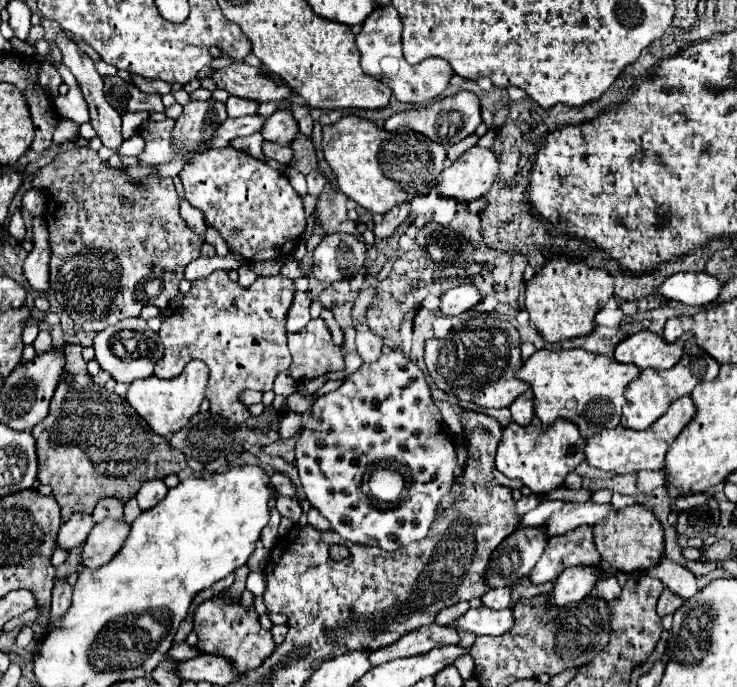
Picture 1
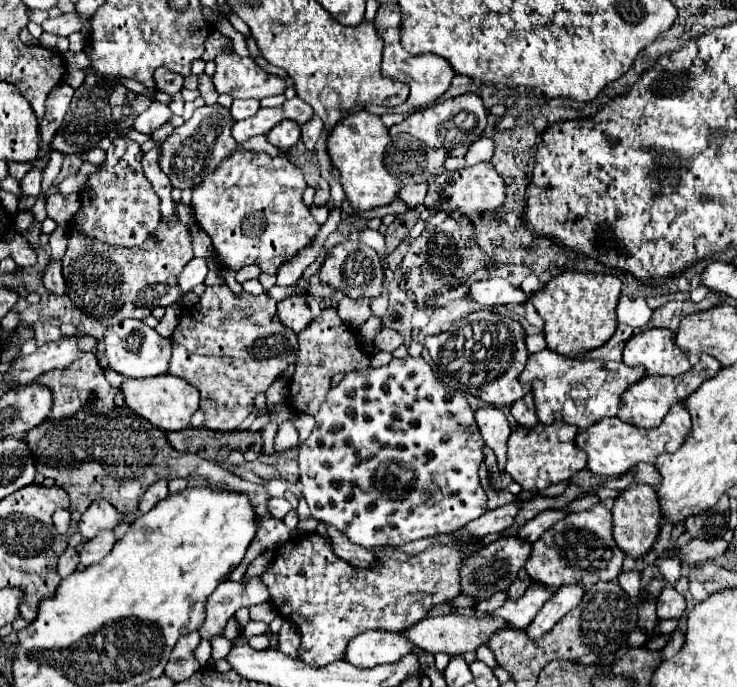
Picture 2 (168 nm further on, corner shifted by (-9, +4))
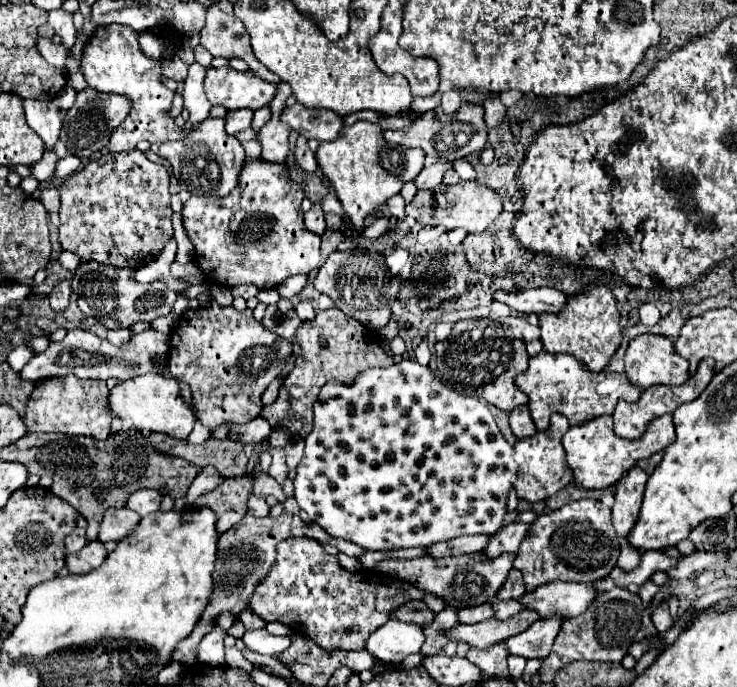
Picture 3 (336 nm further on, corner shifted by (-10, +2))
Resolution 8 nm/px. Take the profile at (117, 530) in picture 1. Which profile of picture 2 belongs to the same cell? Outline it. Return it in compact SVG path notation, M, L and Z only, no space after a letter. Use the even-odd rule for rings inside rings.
M100 532L96 538L84 542L82 550L80 550L80 564L92 566L92 564L100 562L112 550L114 542L116 542L116 538L112 532Z

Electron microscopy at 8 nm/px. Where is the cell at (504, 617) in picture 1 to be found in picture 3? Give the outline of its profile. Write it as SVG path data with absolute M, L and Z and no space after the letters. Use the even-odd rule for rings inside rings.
M549 582L547 586L539 586L539 590L521 596L519 602L523 602L527 610L535 610L539 618L549 618L555 612L563 618L571 618L583 614L593 598L593 584Z

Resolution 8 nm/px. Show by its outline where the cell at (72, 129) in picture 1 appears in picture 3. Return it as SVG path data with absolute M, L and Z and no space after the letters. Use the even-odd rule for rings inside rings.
M85 88L77 94L73 108L67 110L63 116L61 142L67 146L69 154L81 160L89 160L93 154L101 150L101 146L107 146L107 140L115 132L115 126L119 126L123 118L127 118L129 110L131 110L131 100L123 98L121 94L107 94L107 92Z

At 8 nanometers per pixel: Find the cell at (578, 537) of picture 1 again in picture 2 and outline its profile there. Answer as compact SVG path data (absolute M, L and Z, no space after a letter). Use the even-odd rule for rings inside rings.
M596 504L584 512L570 512L552 524L532 544L532 554L524 568L532 582L560 588L564 584L590 586L596 582L616 582L622 562L624 554L612 538L612 512L604 504Z

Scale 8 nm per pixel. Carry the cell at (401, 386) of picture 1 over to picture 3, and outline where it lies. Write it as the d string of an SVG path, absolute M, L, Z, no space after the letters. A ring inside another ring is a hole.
M401 360L389 368L369 368L357 374L351 384L341 384L337 380L327 382L315 402L315 424L311 434L305 438L305 454L297 466L295 500L309 514L313 522L325 528L331 536L349 540L367 550L391 550L391 548L411 548L411 546L431 546L435 542L451 540L463 534L493 534L501 528L503 514L507 512L507 494L513 488L517 464L513 460L513 446L503 438L497 422L493 420L487 404L463 396L445 384L441 384L429 366L421 366L415 360Z

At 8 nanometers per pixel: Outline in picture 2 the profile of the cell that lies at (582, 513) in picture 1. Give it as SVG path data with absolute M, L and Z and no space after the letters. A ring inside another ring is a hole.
M544 510L540 512L536 518L528 520L520 530L518 530L518 538L526 540L526 542L534 542L538 540L538 536L542 536L542 532L546 528L550 528L550 524L554 524L554 520L560 520L566 512L564 510Z

